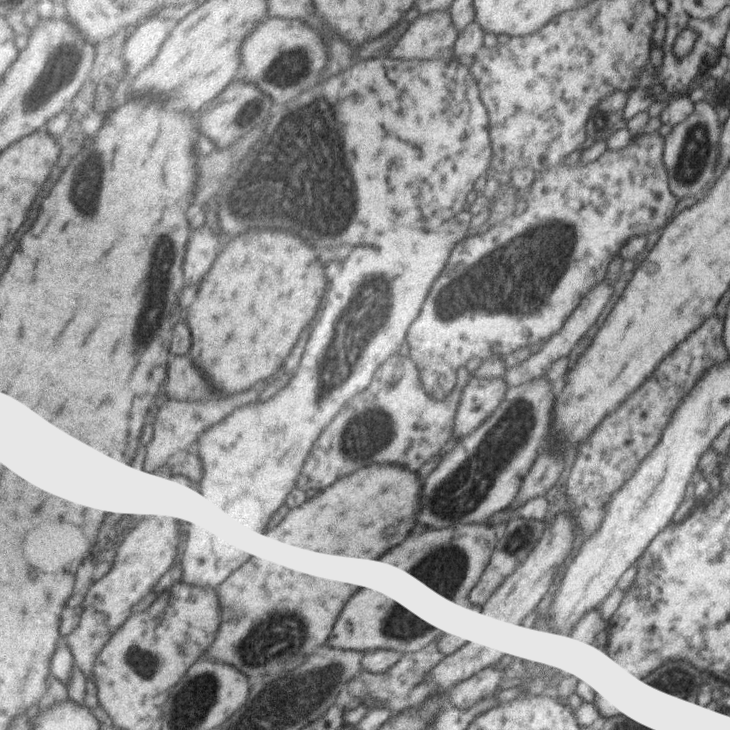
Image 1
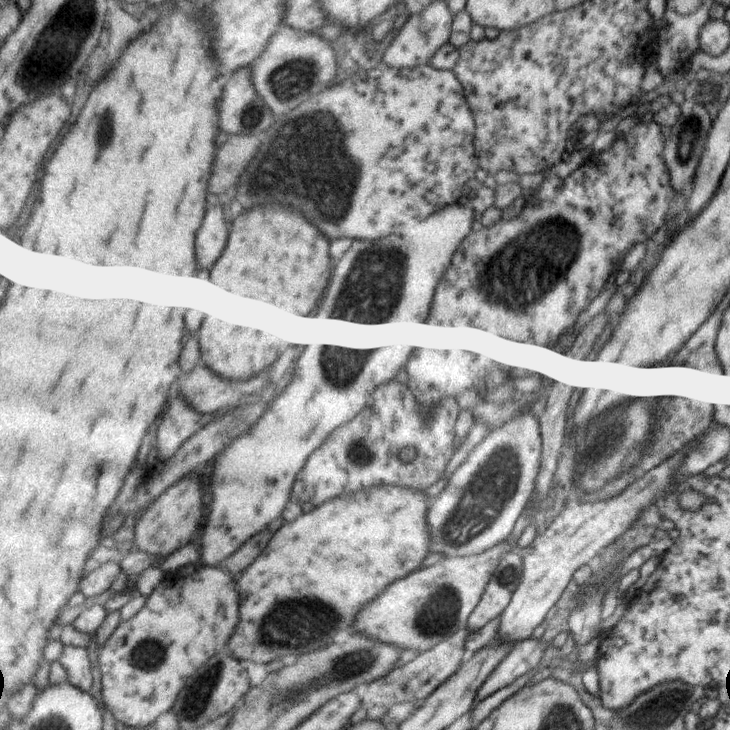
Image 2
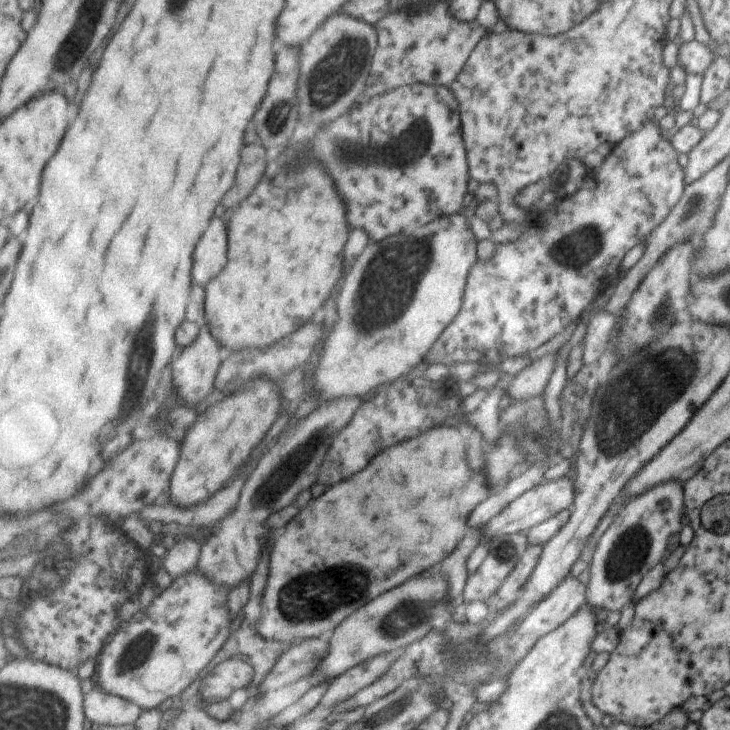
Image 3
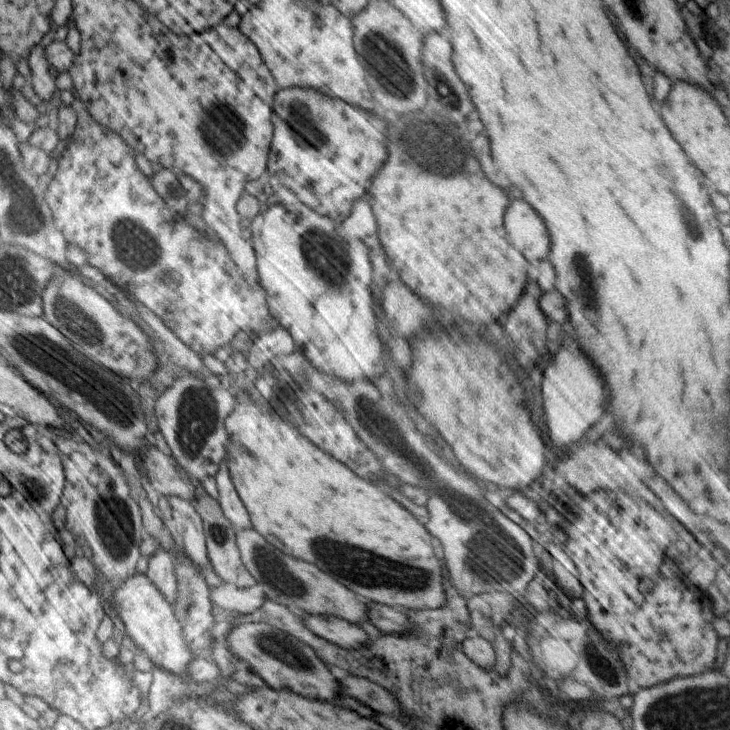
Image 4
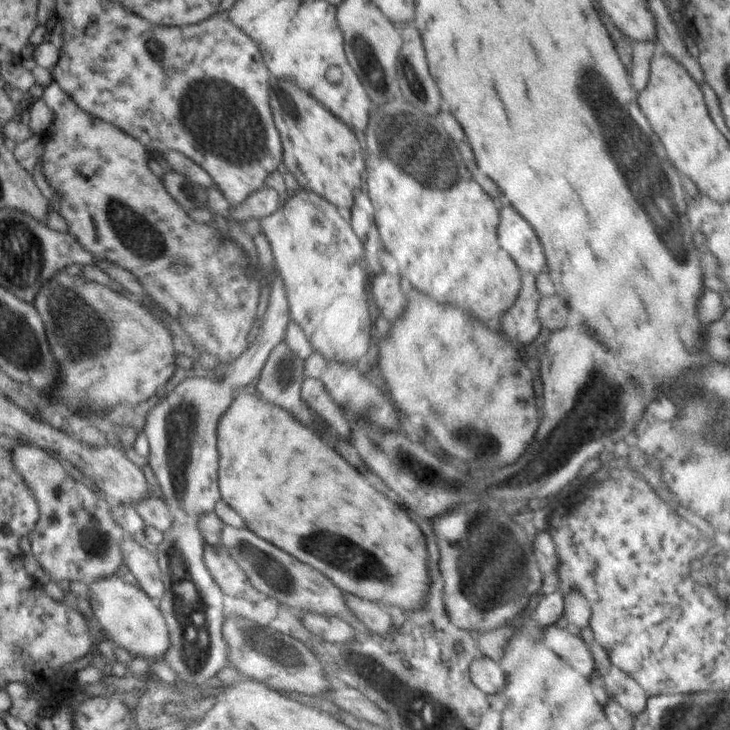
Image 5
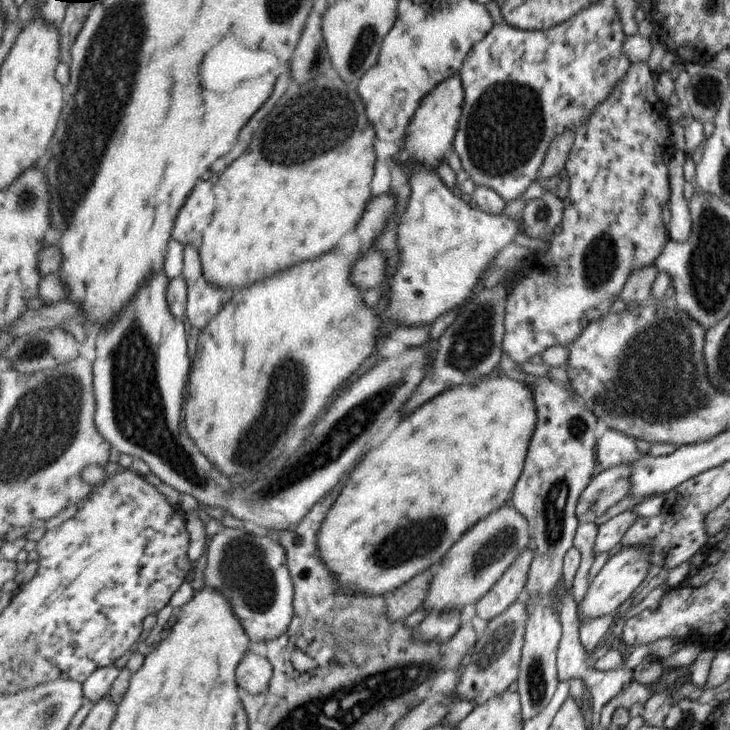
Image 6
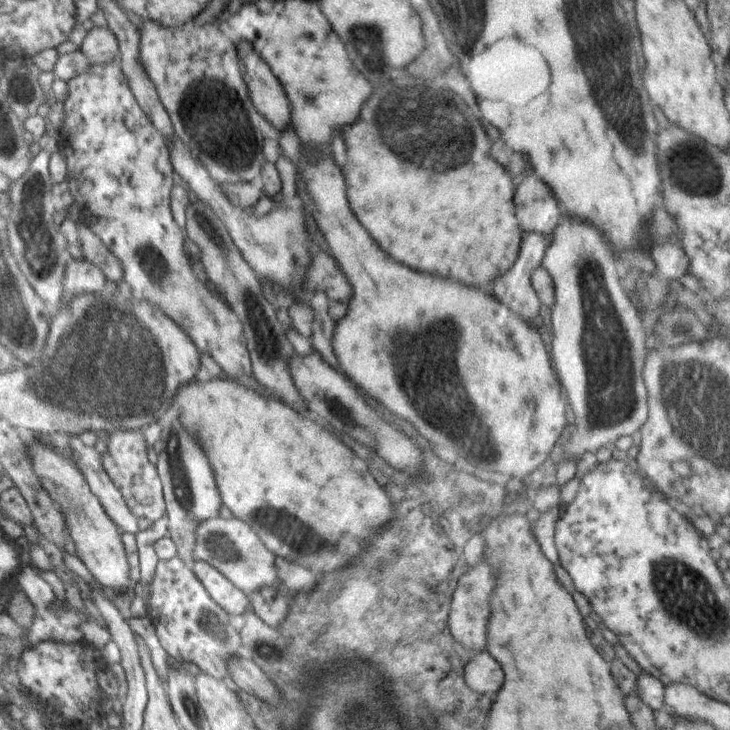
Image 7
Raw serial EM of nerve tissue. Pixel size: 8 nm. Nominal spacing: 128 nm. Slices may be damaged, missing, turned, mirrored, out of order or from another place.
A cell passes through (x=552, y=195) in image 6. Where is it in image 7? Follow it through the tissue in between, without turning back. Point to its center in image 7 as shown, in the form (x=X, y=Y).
(x=232, y=281)

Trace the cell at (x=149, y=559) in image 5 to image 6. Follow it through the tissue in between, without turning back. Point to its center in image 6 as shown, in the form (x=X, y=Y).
(x=611, y=534)

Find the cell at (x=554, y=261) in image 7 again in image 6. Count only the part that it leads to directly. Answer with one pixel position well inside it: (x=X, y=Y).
(x=142, y=369)

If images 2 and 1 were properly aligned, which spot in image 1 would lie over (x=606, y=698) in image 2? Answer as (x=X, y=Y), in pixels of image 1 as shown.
(x=599, y=713)

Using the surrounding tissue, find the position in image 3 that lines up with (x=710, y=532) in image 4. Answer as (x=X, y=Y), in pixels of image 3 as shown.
(x=4, y=536)

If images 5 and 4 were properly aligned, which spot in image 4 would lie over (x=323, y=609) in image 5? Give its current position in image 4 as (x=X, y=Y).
(x=308, y=597)

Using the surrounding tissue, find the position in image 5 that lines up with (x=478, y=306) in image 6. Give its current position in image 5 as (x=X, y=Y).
(x=286, y=310)

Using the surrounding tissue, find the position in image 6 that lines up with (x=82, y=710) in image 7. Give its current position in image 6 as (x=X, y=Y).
(x=640, y=718)

